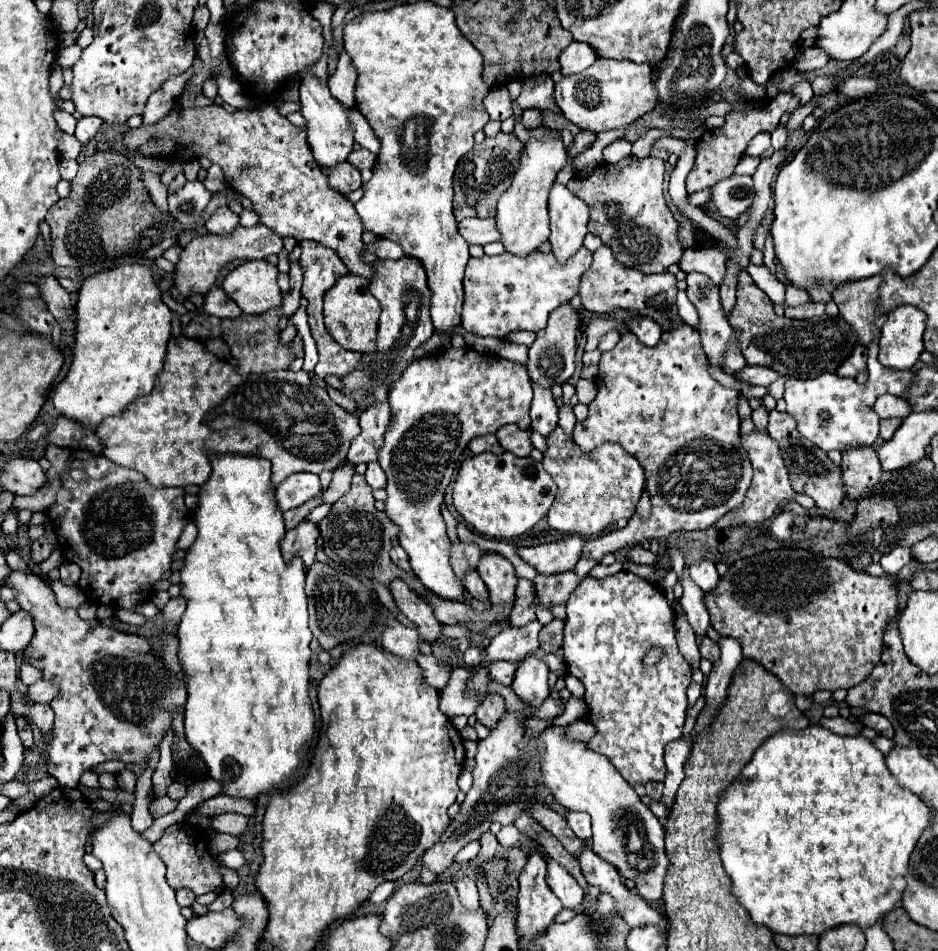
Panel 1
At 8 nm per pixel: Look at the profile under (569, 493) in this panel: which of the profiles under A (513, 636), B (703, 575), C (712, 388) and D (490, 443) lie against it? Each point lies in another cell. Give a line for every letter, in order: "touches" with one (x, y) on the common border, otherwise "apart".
A: apart
B: apart
C: touches (621, 447)
D: apart

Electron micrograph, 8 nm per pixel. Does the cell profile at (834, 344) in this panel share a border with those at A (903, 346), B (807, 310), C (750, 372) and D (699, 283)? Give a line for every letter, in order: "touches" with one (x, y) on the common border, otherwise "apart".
A: apart
B: touches (803, 318)
C: touches (766, 367)
D: touches (729, 322)

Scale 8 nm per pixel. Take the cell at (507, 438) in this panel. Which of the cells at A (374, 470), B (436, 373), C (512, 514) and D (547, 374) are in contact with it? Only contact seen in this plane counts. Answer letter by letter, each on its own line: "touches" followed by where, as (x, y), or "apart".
A: apart
B: touches (515, 425)
C: touches (515, 454)
D: apart

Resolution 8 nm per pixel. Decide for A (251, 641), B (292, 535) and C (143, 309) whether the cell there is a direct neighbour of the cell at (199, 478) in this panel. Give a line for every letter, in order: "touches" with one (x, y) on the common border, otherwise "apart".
A: touches (240, 454)
B: apart
C: touches (142, 395)

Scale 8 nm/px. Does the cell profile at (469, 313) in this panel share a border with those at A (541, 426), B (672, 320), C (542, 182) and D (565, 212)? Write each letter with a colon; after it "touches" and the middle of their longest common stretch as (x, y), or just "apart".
A: apart
B: touches (583, 273)
C: touches (520, 255)
D: touches (568, 259)

